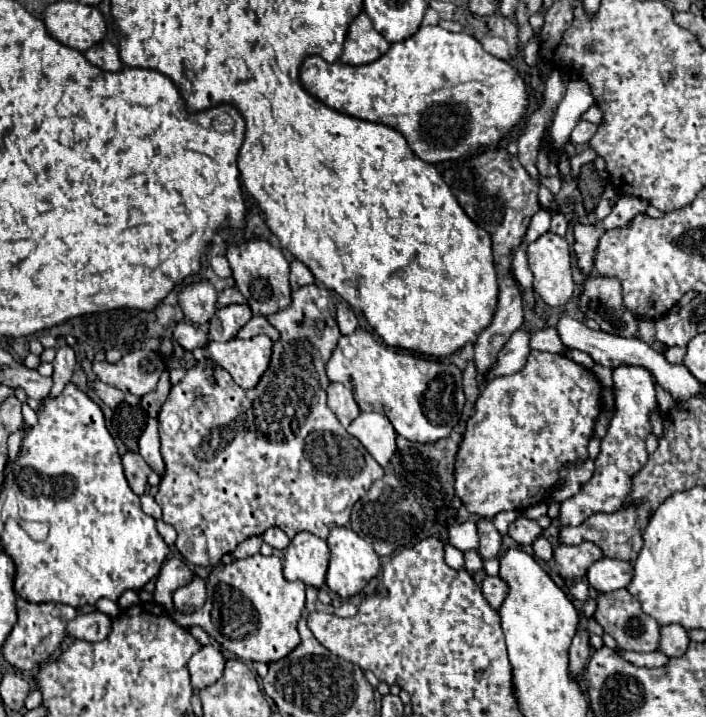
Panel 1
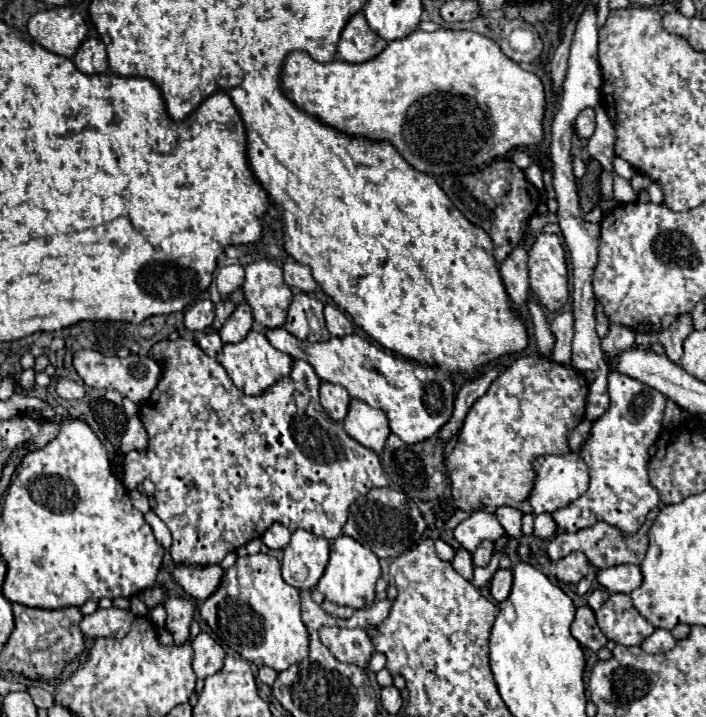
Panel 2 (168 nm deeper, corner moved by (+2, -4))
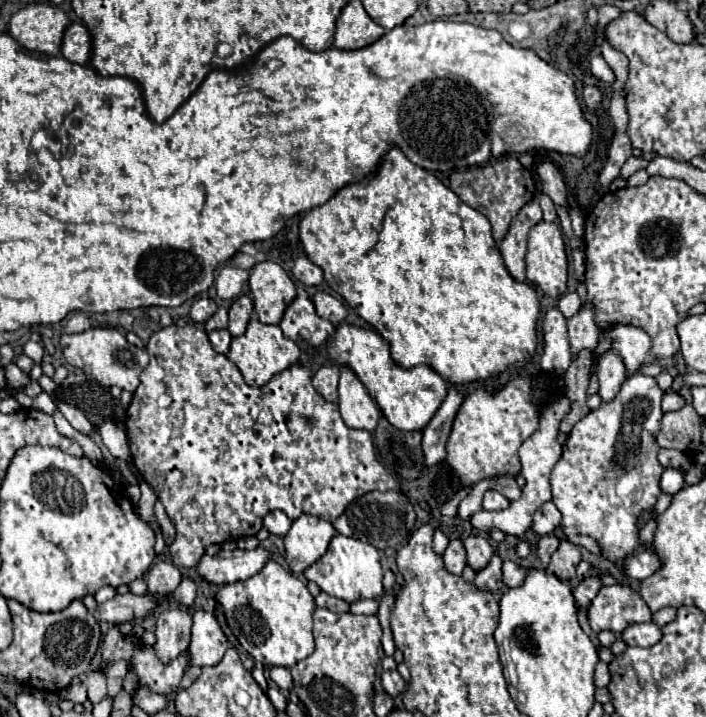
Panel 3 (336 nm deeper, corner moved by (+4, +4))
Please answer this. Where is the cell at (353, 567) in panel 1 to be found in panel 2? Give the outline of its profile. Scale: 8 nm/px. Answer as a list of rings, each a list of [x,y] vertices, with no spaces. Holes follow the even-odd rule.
[[[340,535],[330,545],[330,561],[328,561],[326,571],[320,577],[316,589],[320,593],[324,593],[324,597],[328,601],[332,601],[336,605],[348,605],[352,609],[362,609],[362,607],[370,607],[374,603],[374,595],[376,595],[374,587],[376,587],[380,573],[382,571],[380,571],[378,557],[368,547],[362,547],[352,537]]]

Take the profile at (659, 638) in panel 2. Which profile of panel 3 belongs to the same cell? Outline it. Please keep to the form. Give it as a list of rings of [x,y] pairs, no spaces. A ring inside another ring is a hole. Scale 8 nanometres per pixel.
[[[636,623],[624,629],[622,639],[626,645],[638,645],[638,647],[652,647],[662,639],[662,631],[654,623]]]

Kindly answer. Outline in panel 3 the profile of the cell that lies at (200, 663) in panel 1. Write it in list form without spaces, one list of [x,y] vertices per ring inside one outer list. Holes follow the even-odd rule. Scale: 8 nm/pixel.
[[[196,611],[192,625],[192,639],[188,647],[192,655],[192,663],[200,667],[216,665],[226,649],[228,649],[228,641],[216,617],[206,611]]]

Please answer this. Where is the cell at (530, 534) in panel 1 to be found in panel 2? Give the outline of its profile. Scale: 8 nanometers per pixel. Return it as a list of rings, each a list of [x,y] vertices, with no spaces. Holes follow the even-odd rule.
[[[504,505],[504,507],[496,509],[494,515],[510,537],[520,537],[522,535],[522,511],[520,509],[512,509],[512,507]]]

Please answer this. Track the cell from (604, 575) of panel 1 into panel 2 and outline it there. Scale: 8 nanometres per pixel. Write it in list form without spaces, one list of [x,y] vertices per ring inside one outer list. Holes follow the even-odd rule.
[[[616,565],[598,573],[598,583],[610,593],[632,593],[642,585],[642,573],[638,565]]]

